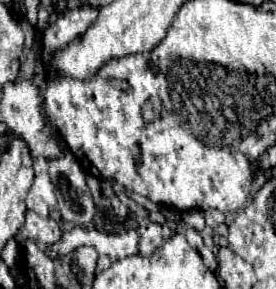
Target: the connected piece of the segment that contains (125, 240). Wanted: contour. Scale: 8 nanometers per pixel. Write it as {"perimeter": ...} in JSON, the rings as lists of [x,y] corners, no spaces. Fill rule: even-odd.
{"perimeter":[[[93,228],[89,230],[95,236],[95,244],[99,255],[106,255],[112,261],[133,256],[137,252],[139,244],[139,232],[136,230],[126,230],[119,233],[105,233]]]}

